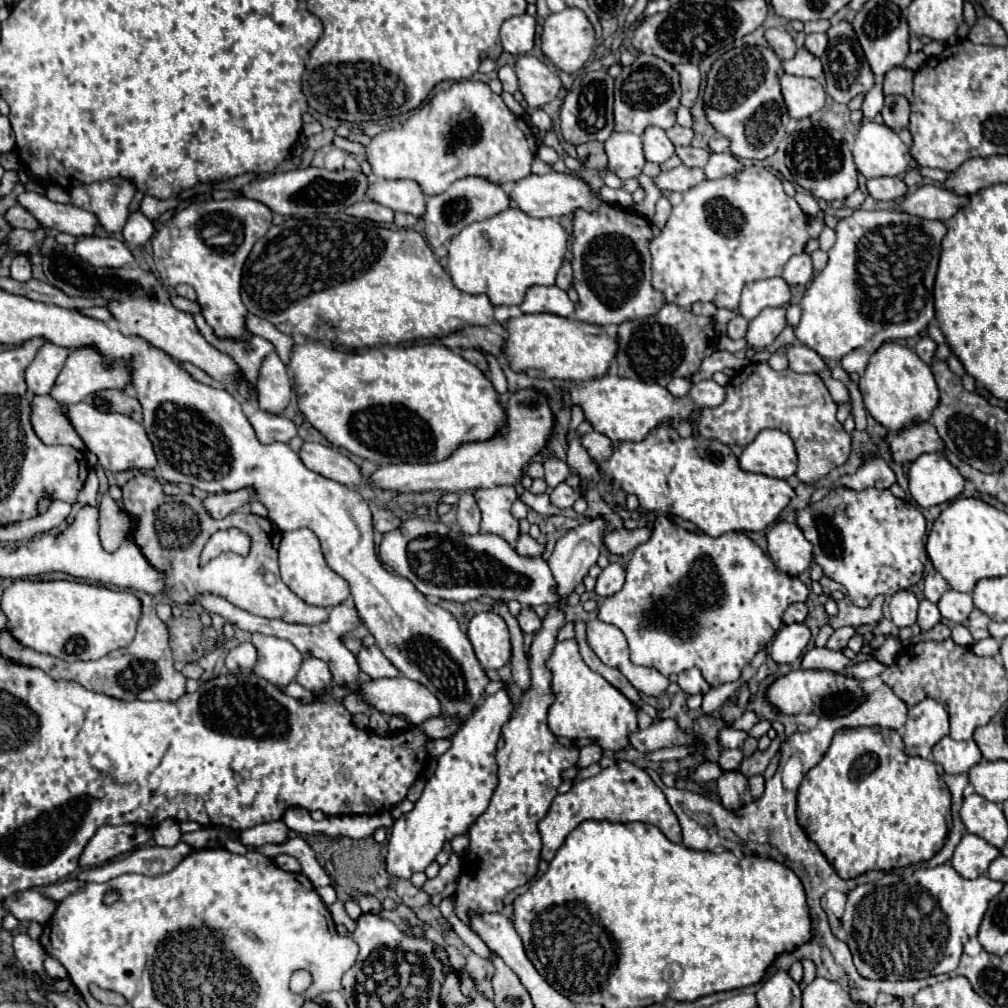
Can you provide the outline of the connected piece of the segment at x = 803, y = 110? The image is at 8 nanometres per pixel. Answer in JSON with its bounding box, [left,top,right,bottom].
[781,74,825,118]

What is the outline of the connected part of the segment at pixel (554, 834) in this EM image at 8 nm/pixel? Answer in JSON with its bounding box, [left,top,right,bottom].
[539,760,681,860]

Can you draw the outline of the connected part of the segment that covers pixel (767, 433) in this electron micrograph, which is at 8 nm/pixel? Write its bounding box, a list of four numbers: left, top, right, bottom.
[739,428,797,478]

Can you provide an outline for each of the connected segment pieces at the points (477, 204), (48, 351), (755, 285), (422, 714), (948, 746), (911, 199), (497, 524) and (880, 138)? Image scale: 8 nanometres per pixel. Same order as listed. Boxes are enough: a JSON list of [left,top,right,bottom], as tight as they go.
[[423,176,511,248],[25,344,69,394],[739,278,791,320],[359,676,443,726],[933,736,983,774],[901,184,969,220],[477,486,519,548],[853,124,909,180]]

